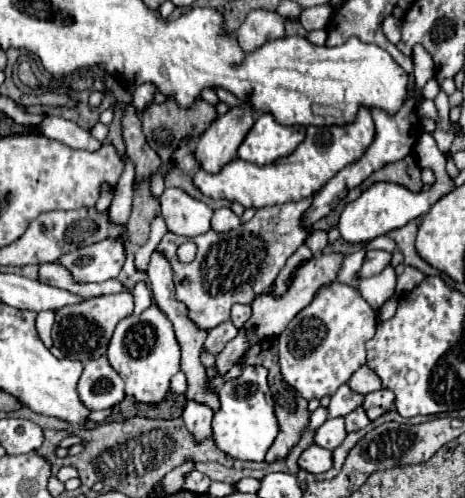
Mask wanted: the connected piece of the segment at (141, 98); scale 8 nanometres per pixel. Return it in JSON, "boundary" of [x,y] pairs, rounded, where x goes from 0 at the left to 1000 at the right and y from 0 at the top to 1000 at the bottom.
{"boundary":[[[303,169],[303,173],[295,173],[290,185],[286,185],[290,217],[299,217],[299,225],[303,225],[303,221],[325,205],[329,189],[333,189],[333,177],[325,177],[325,169]]]}

